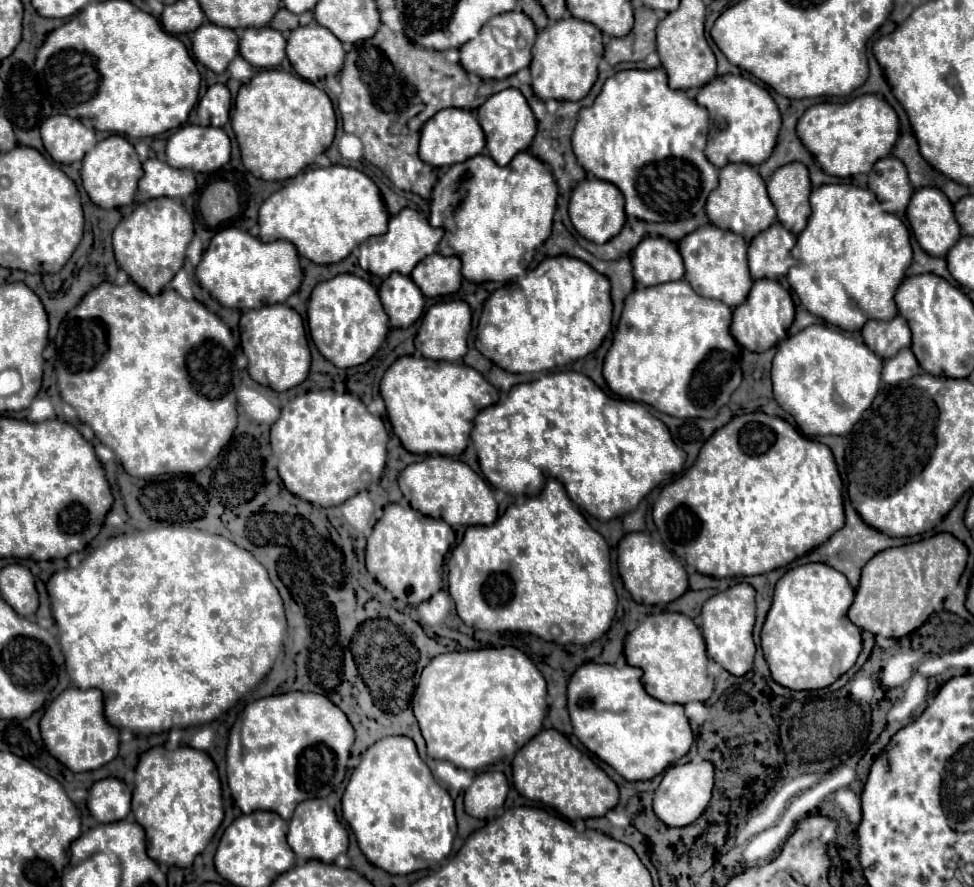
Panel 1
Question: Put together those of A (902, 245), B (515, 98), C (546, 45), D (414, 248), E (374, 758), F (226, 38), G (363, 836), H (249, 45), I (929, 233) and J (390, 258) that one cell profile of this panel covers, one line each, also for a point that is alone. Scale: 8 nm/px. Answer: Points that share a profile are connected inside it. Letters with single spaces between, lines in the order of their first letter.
A
B
C
D J
E G
F
H
I

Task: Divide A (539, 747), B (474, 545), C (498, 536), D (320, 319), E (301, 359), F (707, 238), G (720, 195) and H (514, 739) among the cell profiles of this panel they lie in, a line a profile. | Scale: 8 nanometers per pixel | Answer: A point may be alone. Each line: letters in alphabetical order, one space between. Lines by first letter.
A
B C
D
E
F
G
H

